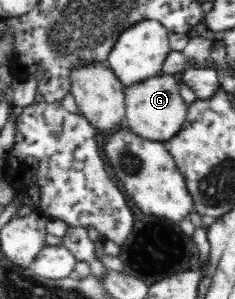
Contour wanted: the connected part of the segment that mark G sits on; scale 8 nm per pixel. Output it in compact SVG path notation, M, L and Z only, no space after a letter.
M156 75L143 82L124 89L126 97L125 118L134 134L142 138L153 139L154 142L166 142L178 134L182 124L186 121L189 106L180 97L181 81L179 76Z

